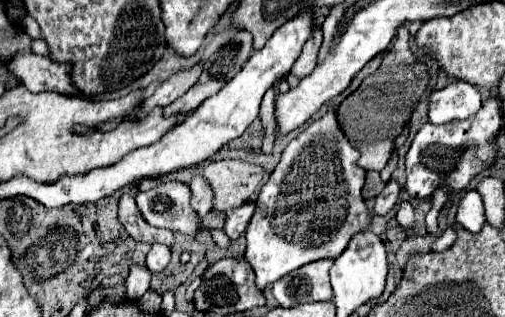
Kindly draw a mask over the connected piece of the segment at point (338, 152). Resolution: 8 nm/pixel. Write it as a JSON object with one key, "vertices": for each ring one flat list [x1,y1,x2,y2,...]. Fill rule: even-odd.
{"vertices":[[335,111,311,121,283,151,283,157,257,197,255,215,247,227,245,259,263,291,283,275,319,259,337,259,351,237,363,231,371,217,361,189,365,171,357,167,359,151,339,131]]}

